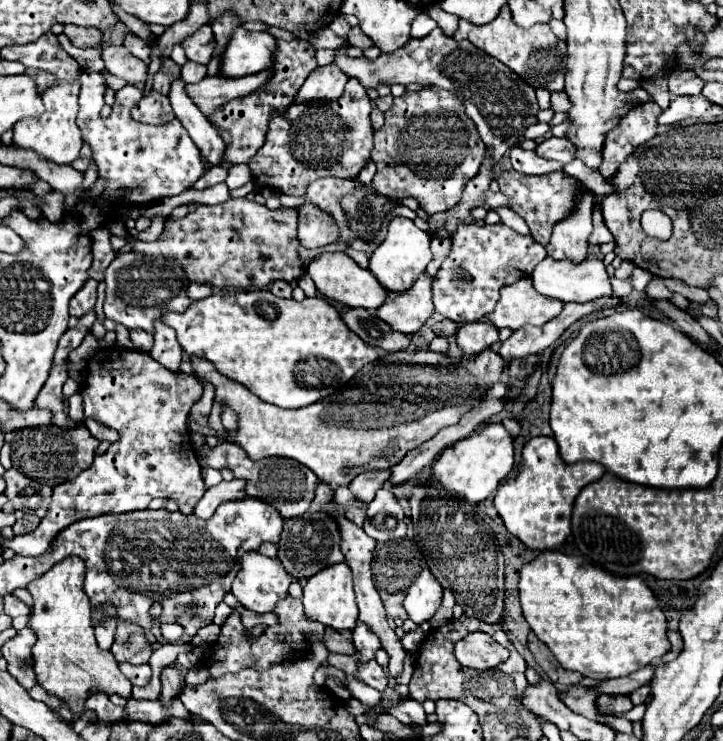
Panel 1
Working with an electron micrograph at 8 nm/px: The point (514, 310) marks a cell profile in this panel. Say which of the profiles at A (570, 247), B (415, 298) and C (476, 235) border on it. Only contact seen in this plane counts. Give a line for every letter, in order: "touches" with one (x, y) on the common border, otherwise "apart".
A: apart
B: apart
C: touches (501, 290)

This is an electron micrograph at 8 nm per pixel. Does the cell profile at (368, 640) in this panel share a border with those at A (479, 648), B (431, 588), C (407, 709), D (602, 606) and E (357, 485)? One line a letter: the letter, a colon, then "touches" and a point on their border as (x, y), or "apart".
A: apart
B: apart
C: apart
D: apart
E: apart

